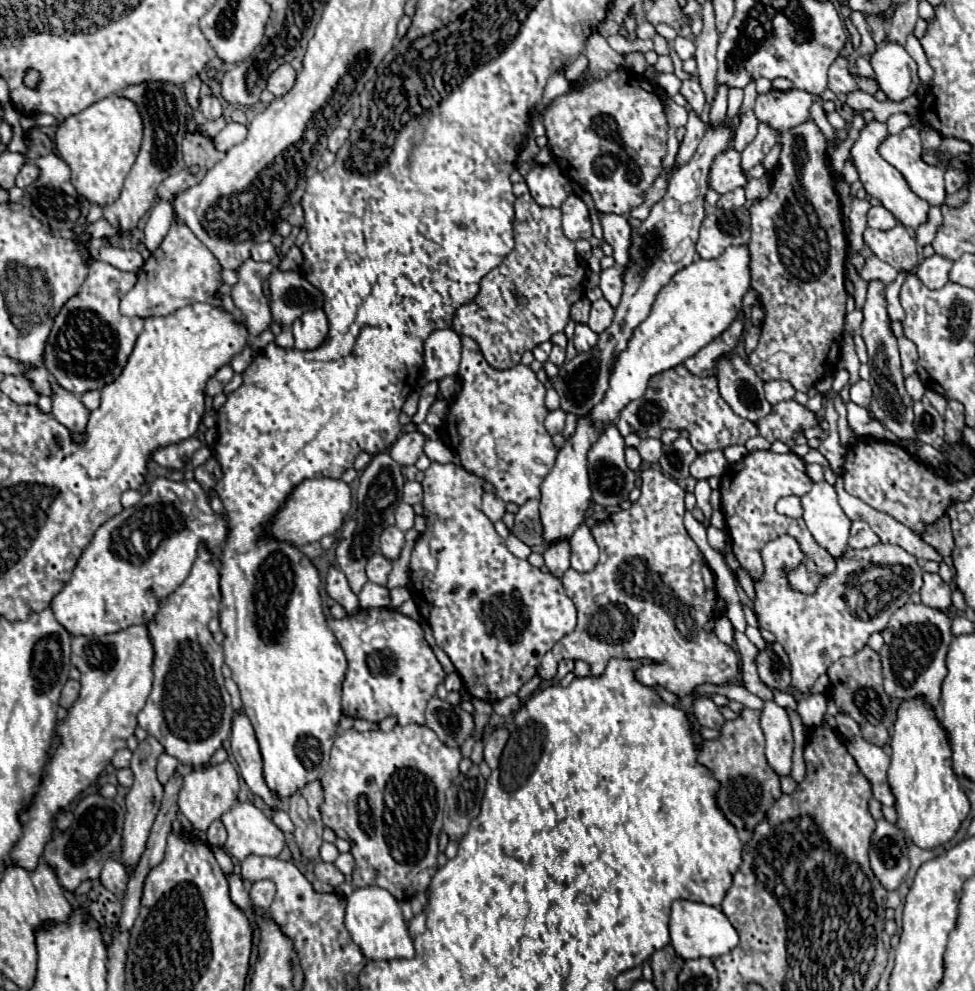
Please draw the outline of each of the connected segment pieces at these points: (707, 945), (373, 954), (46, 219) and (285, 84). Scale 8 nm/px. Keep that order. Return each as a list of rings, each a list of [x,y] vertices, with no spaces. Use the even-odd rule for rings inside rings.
[[[675,901],[671,907],[671,923],[669,923],[669,931],[671,931],[671,947],[675,949],[677,957],[681,959],[699,959],[699,957],[707,957],[707,959],[717,959],[721,955],[727,955],[737,943],[739,943],[739,935],[733,929],[733,925],[729,923],[729,919],[723,915],[721,909],[705,905],[705,903],[693,903],[693,901]]]
[[[365,887],[355,889],[353,895],[347,899],[347,913],[345,925],[351,933],[353,941],[361,947],[363,955],[373,961],[381,959],[411,959],[415,957],[413,941],[407,931],[407,923],[401,915],[399,901],[381,887]]]
[[[55,153],[37,157],[33,163],[41,169],[41,175],[33,185],[25,189],[25,197],[23,197],[23,203],[31,209],[31,213],[53,229],[75,229],[77,225],[83,225],[87,221],[91,203],[85,197],[79,197],[77,201],[77,193],[75,187],[71,185],[71,171],[67,163]]]
[[[289,63],[279,65],[279,69],[275,69],[275,73],[271,73],[271,77],[267,79],[267,89],[275,95],[281,97],[287,91],[291,91],[291,87],[295,85],[295,69]]]

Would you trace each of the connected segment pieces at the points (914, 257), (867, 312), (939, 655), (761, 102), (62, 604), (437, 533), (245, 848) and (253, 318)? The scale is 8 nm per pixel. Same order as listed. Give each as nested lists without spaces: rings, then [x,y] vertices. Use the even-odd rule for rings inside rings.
[[[897,223],[895,229],[889,231],[867,227],[865,243],[881,261],[889,263],[897,271],[913,271],[915,265],[919,263],[917,241],[909,235],[909,231],[901,223]]]
[[[869,281],[867,287],[867,301],[863,307],[863,323],[861,323],[861,337],[867,345],[869,353],[869,367],[871,367],[871,385],[873,385],[873,401],[871,411],[875,413],[877,421],[895,433],[899,439],[915,439],[913,429],[913,399],[907,395],[903,385],[903,373],[899,363],[899,349],[897,337],[891,331],[891,319],[887,315],[887,299],[885,299],[885,285],[883,281]]]
[[[909,601],[891,615],[891,621],[881,635],[885,639],[885,645],[879,651],[879,657],[883,665],[887,695],[897,699],[925,695],[927,705],[937,707],[941,695],[941,681],[947,675],[945,655],[953,639],[951,619],[939,609],[915,605],[913,601]]]
[[[803,89],[771,91],[759,95],[755,103],[755,115],[759,121],[769,123],[777,133],[783,133],[809,119],[809,107],[815,103],[815,95]]]
[[[157,477],[149,493],[137,503],[135,511],[123,509],[119,515],[105,521],[97,531],[91,543],[81,553],[69,583],[51,599],[51,611],[55,619],[69,631],[69,635],[85,635],[99,637],[103,633],[117,633],[131,625],[147,623],[159,611],[159,603],[167,599],[189,575],[191,565],[197,557],[199,543],[209,549],[217,549],[225,543],[227,527],[225,519],[209,507],[205,493],[197,481],[169,481],[165,477]]]
[[[431,463],[421,483],[425,491],[423,515],[427,519],[427,529],[419,535],[411,551],[409,577],[411,589],[415,589],[413,601],[429,621],[437,645],[451,657],[465,689],[481,701],[495,703],[517,693],[521,685],[537,673],[541,657],[555,645],[555,641],[575,629],[577,609],[565,595],[557,577],[543,573],[525,559],[509,553],[505,539],[497,535],[489,517],[479,509],[483,483],[481,477],[459,465]]]
[[[251,801],[235,803],[221,821],[229,833],[225,851],[237,861],[243,861],[251,853],[277,857],[285,847],[281,829]]]
[[[247,259],[237,269],[239,281],[233,287],[231,297],[235,307],[241,311],[251,337],[257,337],[263,331],[267,331],[273,321],[269,303],[263,295],[263,283],[271,271],[273,271],[271,263],[257,263],[251,259]],[[259,281],[261,281],[261,287],[259,287]]]

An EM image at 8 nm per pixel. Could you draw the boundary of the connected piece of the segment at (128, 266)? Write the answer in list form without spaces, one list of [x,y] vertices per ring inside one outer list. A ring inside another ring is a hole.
[[[111,245],[99,251],[99,259],[115,265],[121,271],[131,271],[131,273],[137,273],[139,267],[143,265],[143,257],[137,251],[125,251],[125,249],[117,249]]]

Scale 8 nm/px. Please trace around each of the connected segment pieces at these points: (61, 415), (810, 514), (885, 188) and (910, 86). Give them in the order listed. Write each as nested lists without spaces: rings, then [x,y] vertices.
[[[51,379],[51,403],[53,417],[73,433],[75,441],[83,441],[83,429],[87,425],[89,411],[85,409],[81,399]]]
[[[813,483],[811,491],[801,497],[803,503],[803,519],[815,537],[815,541],[825,547],[835,559],[843,557],[847,553],[849,545],[849,529],[851,521],[843,513],[835,489],[827,483]]]
[[[879,121],[867,123],[865,129],[861,129],[859,139],[853,145],[853,149],[851,149],[851,159],[857,165],[857,171],[859,171],[859,177],[861,177],[861,183],[865,187],[865,191],[871,197],[875,197],[879,203],[883,203],[907,229],[917,229],[919,225],[923,225],[927,221],[927,213],[929,213],[931,205],[927,205],[927,201],[923,201],[919,195],[915,195],[911,191],[911,187],[907,185],[905,177],[877,153],[877,145],[887,135],[889,133],[887,133],[887,125],[885,123],[879,123]]]
[[[883,41],[877,45],[869,59],[875,79],[889,101],[903,101],[917,91],[917,63],[895,41]]]

